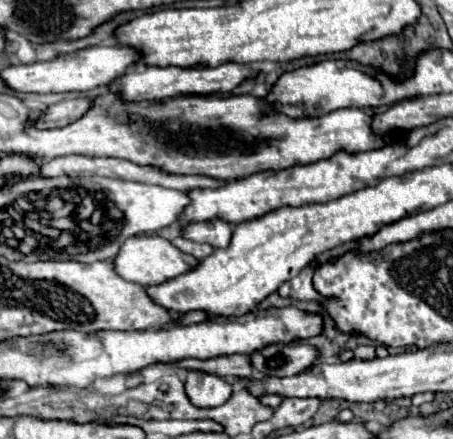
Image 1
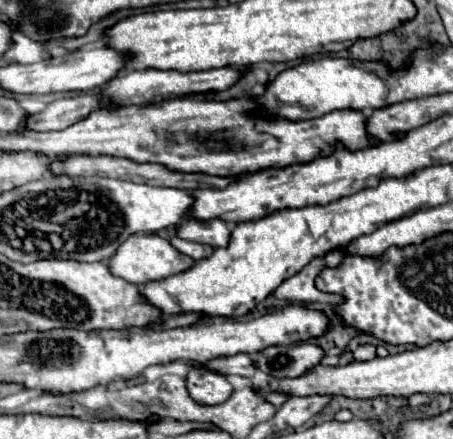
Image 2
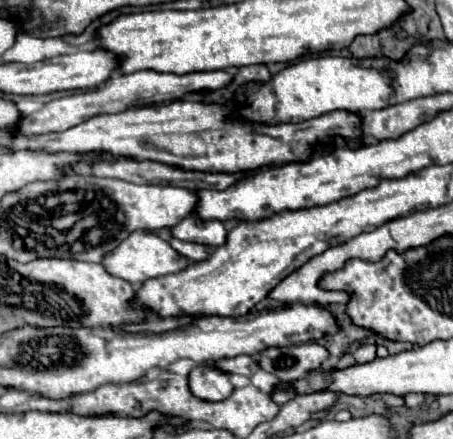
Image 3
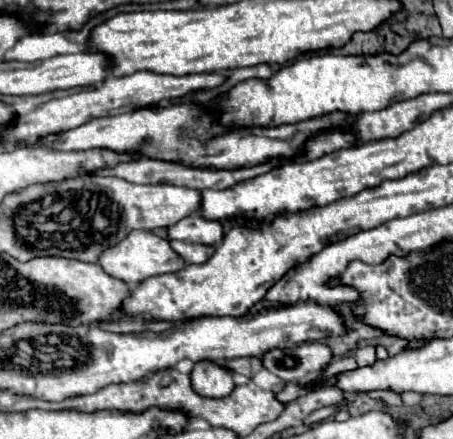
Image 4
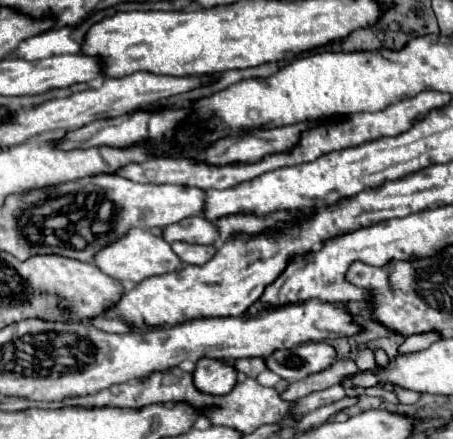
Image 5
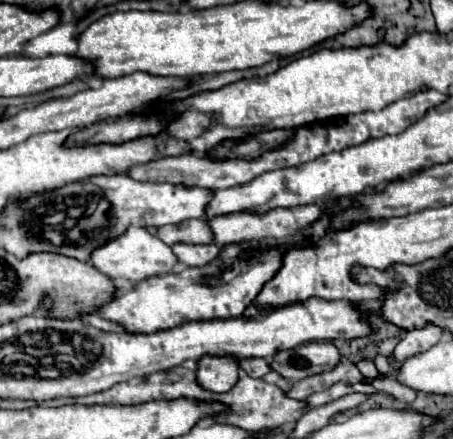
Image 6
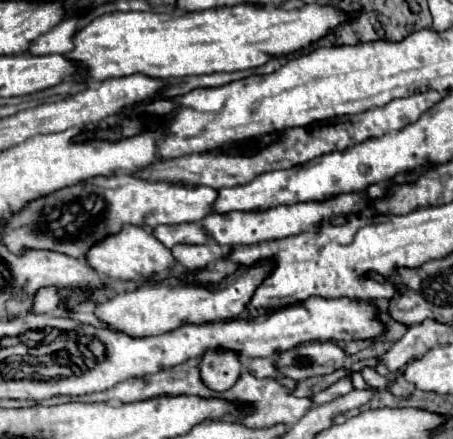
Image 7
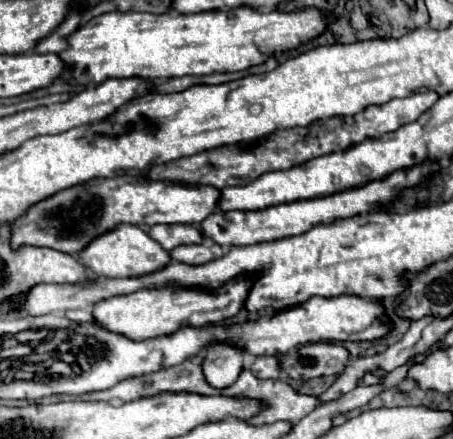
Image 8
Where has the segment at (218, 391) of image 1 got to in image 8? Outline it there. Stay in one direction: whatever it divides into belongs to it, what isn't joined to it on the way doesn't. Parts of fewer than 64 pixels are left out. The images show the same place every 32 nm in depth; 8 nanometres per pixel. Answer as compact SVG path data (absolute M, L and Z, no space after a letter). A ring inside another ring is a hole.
M216 342L204 356L202 368L206 380L214 388L226 388L236 382L244 366L244 348L236 348L228 342Z

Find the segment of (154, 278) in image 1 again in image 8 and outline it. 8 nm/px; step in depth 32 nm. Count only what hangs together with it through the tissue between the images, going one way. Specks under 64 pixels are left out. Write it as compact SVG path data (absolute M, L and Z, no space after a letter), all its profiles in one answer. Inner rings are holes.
M120 224L114 230L96 236L82 252L78 252L78 260L98 276L126 278L142 276L164 268L170 262L170 254L158 242L154 242L142 228L132 224Z

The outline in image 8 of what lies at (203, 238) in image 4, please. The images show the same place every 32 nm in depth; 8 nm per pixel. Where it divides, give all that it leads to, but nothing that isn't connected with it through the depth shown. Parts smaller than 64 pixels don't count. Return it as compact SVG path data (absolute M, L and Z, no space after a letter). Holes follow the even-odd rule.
M158 224L148 230L148 236L156 240L166 252L170 252L176 246L182 244L200 244L202 242L202 232L198 226L188 226L188 224Z

